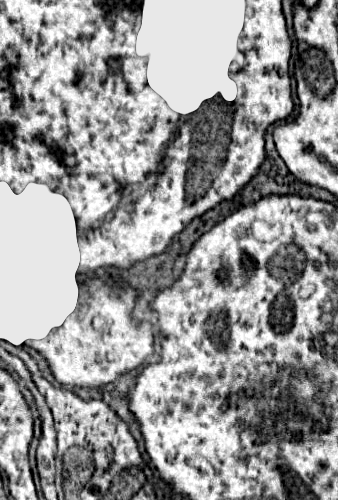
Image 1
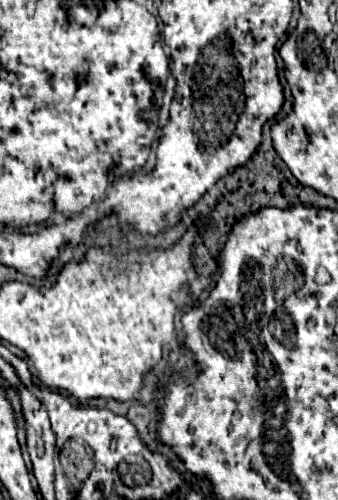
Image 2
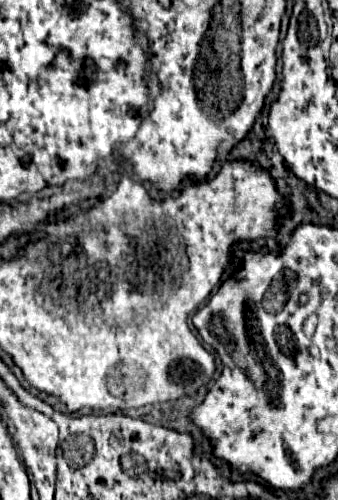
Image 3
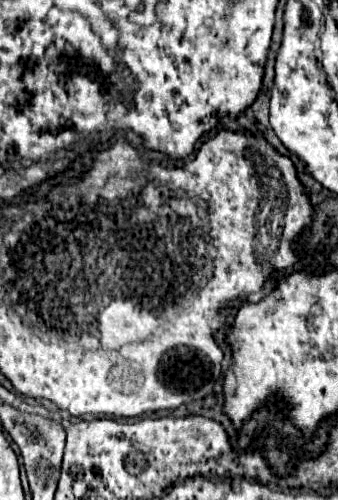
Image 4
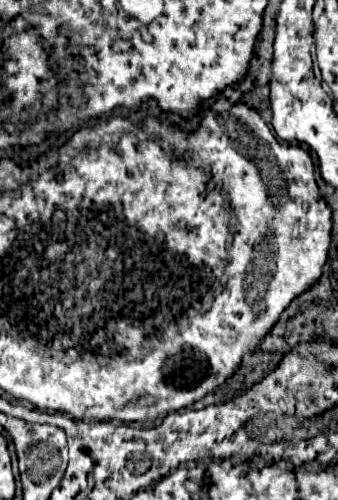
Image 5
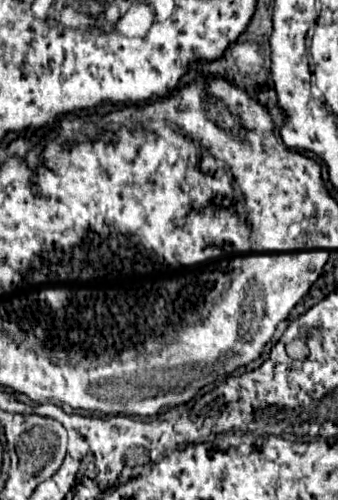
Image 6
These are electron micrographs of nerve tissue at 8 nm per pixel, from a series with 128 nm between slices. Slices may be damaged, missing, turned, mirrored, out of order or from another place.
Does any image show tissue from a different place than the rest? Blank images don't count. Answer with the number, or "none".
none

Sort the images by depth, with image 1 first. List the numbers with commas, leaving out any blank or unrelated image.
1, 2, 3, 4, 5, 6

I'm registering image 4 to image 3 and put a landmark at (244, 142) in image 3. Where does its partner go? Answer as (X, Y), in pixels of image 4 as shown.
(244, 142)

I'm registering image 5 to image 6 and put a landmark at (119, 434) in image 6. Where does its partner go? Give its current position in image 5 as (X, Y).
(121, 442)

